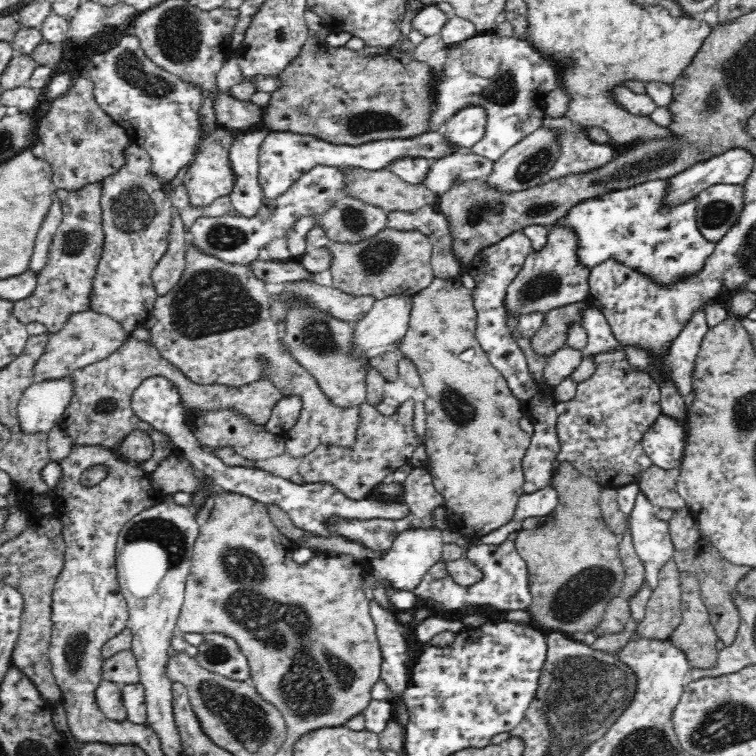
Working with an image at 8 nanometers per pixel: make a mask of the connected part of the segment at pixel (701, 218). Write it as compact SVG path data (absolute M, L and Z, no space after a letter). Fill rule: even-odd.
M713 184L701 190L696 202L696 215L702 235L716 244L733 225L742 205L742 184Z

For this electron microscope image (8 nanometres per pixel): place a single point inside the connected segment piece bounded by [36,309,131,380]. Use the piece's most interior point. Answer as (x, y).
(88, 337)

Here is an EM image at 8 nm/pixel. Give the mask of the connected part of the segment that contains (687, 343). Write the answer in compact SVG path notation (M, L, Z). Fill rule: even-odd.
M702 312L695 314L689 325L686 326L686 330L674 340L670 356L663 361L669 366L670 375L684 396L692 390L698 358L701 356L702 342L706 339L707 330L707 322Z

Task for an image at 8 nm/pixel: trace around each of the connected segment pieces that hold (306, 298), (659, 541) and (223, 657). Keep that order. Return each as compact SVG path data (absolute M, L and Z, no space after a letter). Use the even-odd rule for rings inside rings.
M296 279L295 281L288 282L288 286L284 286L280 292L276 292L276 294L272 294L272 296L270 295L270 299L272 299L270 313L281 329L287 324L289 313L291 309L295 307L302 305L304 305L304 307L312 307L314 311L328 314L328 317L338 319L338 321L358 323L362 321L362 318L366 317L366 314L370 313L376 300L371 296L350 296L342 293L342 290L330 286L322 286L322 284L318 284L316 280L308 279Z
M641 492L636 506L628 516L628 528L640 560L645 564L645 582L653 589L664 566L674 556L675 548L669 535L668 523L655 517L656 508Z
M207 634L197 646L197 663L210 672L231 678L250 681L250 665L238 643L223 634Z

